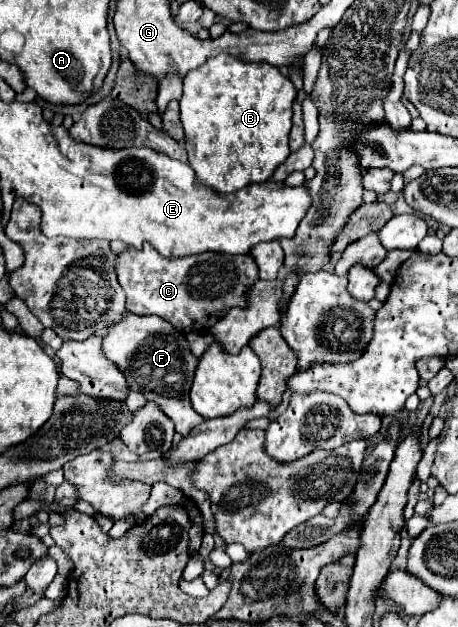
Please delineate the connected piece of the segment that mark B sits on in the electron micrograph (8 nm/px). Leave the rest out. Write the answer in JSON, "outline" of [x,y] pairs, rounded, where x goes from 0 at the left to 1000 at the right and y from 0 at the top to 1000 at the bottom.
{"outline":[[[504,86],[452,93],[443,105],[408,115],[395,153],[395,195],[404,207],[404,239],[430,290],[478,309],[504,309],[544,293],[587,287],[600,268],[631,249],[627,217],[635,207],[635,163],[644,156],[648,147],[640,134],[600,105],[539,102]]]}

